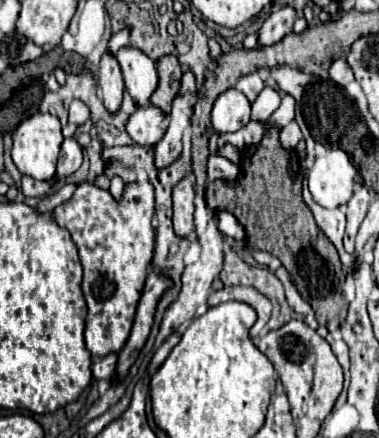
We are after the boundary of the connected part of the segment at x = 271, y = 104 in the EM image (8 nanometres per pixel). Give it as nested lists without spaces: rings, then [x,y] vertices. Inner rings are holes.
[[[265,86],[258,99],[252,103],[252,121],[266,121],[280,105],[280,95],[270,89],[270,87]]]

